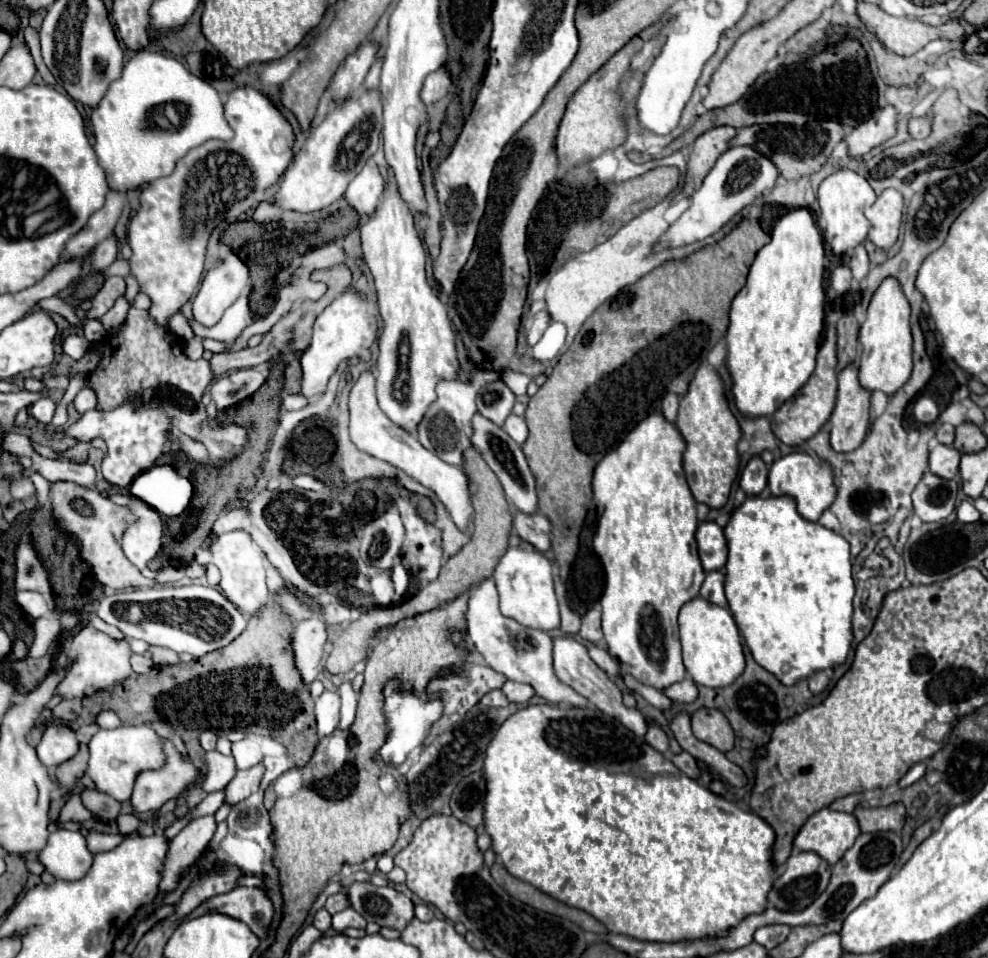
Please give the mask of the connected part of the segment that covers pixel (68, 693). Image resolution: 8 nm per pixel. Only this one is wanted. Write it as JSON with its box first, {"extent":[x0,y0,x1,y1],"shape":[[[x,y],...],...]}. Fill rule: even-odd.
{"extent":[56,625,132,699],"shape":[[[90,625],[80,629],[70,643],[70,651],[74,657],[74,665],[70,667],[66,679],[58,685],[56,693],[62,695],[64,699],[74,699],[74,697],[84,697],[84,695],[94,695],[100,689],[112,687],[116,681],[126,679],[132,673],[130,667],[130,645],[126,639],[114,639]]]}

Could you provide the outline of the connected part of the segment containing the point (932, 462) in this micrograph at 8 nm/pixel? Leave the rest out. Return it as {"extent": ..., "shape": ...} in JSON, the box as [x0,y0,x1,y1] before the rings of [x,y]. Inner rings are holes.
{"extent":[928,445,960,479],"shape":[[[936,445],[928,455],[928,469],[944,479],[954,479],[958,475],[960,453],[948,445]]]}

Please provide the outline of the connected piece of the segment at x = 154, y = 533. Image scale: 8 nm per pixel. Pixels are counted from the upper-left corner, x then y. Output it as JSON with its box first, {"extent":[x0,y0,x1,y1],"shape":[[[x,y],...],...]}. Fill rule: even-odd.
{"extent":[122,505,162,569],"shape":[[[130,505],[130,509],[138,515],[138,521],[124,533],[122,551],[138,569],[144,569],[160,549],[162,519],[148,505]]]}

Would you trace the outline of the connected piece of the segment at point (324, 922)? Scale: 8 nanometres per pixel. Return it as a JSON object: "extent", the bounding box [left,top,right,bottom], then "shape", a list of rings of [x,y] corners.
{"extent":[314,909,332,933],"shape":[[[320,909],[320,911],[314,915],[314,927],[324,933],[326,929],[330,929],[330,919],[332,919],[332,915],[330,915],[326,909]]]}

